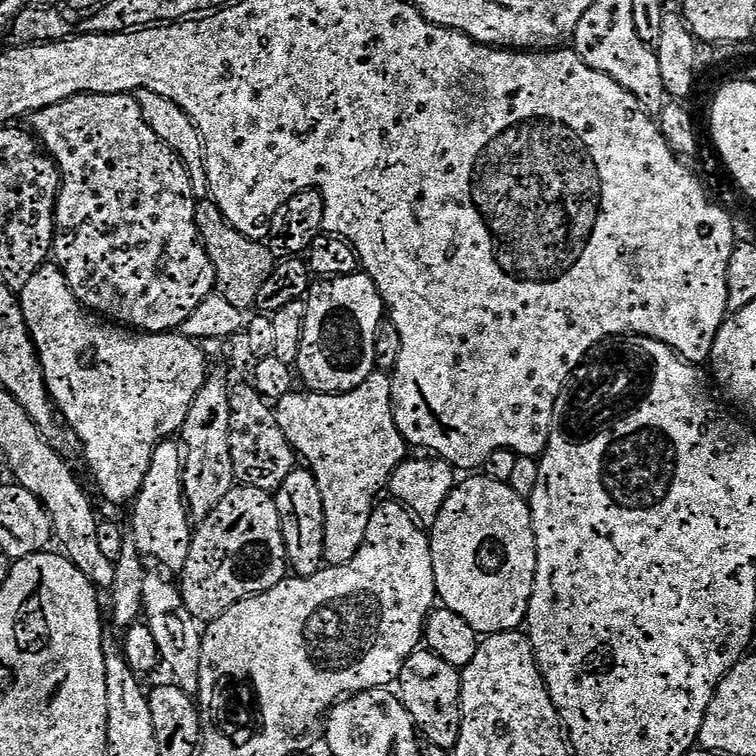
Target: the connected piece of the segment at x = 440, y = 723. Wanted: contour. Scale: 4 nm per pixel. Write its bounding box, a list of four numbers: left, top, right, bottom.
[398,650,461,750]

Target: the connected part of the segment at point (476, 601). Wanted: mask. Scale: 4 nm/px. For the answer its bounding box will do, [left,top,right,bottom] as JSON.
[434,479,536,634]

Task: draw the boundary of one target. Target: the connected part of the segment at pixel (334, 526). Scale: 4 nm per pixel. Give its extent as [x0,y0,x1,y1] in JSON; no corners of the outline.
[279,390,406,570]

